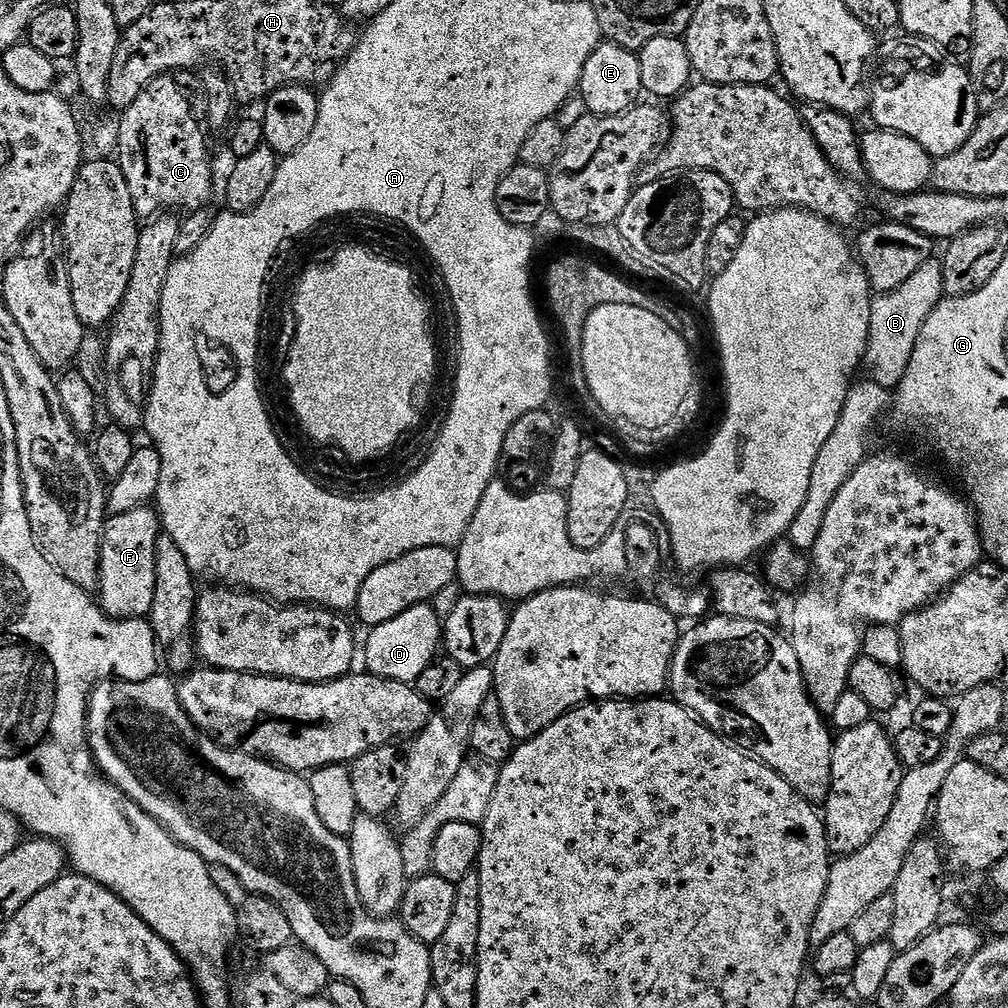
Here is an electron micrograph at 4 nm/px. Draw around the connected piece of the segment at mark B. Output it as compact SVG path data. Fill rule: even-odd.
M939 259L927 260L898 290L879 293L873 299L870 310L870 334L868 345L864 351L862 368L867 379L878 386L894 390L902 382L906 374L906 366L910 366L910 354L914 354L914 346L918 342L918 334L922 334L922 326L926 318L937 308L944 295L944 266Z

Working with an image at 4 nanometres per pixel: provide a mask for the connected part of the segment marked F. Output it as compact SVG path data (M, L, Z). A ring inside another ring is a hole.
M152 506L117 516L109 515L100 535L100 582L98 603L115 620L142 620L151 617L156 581L156 547L162 535L160 517Z

